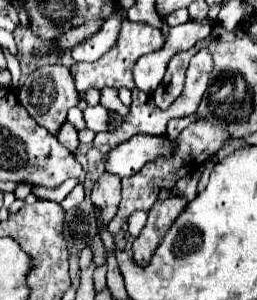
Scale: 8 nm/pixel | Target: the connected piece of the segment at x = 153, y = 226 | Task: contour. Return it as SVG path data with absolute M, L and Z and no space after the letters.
M172 197L166 201L156 201L154 207L148 211L148 223L132 243L134 259L136 263L140 263L140 267L146 267L150 263L166 231L172 227L172 223L184 211L184 207L186 207L186 199Z

